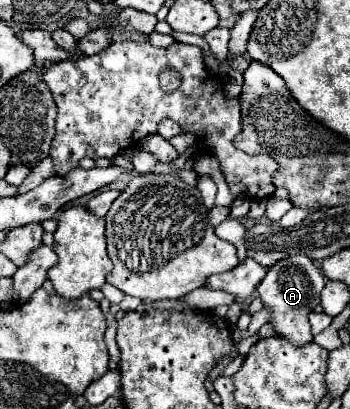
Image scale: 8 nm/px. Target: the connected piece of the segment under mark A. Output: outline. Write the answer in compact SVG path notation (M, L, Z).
M301 256L299 264L289 260L289 258L283 258L267 270L267 276L257 286L257 292L263 300L263 304L267 308L271 308L271 312L273 312L271 322L275 324L275 330L279 336L291 340L293 344L305 344L305 342L313 340L307 314L319 306L323 284L325 284L323 272L307 256Z

